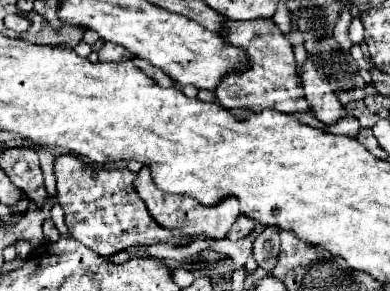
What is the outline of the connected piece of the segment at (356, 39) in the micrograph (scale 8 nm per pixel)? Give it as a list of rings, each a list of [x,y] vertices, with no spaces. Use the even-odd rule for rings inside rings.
[[[360,17],[352,19],[348,33],[350,33],[350,41],[352,41],[354,45],[360,45],[360,43],[364,43],[364,25],[362,25]]]

